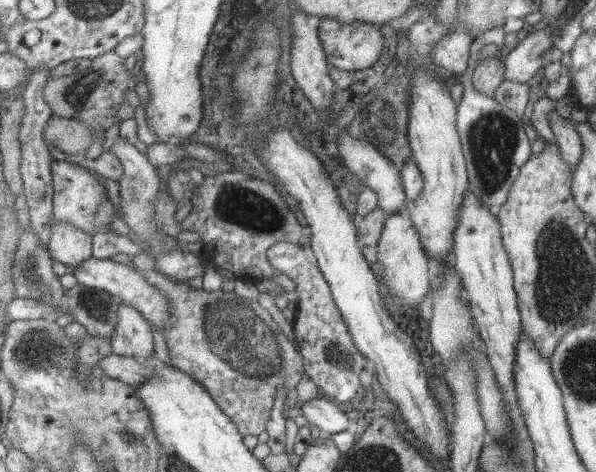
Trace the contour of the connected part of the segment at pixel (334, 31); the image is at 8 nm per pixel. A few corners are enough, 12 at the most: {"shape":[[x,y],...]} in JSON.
{"shape":[[324,17],[320,31],[330,64],[364,70],[384,38],[374,24]]}

